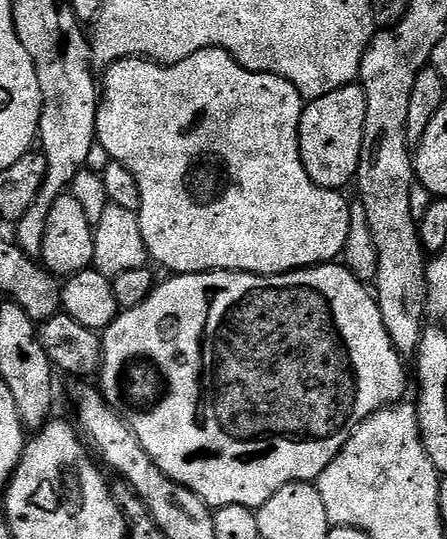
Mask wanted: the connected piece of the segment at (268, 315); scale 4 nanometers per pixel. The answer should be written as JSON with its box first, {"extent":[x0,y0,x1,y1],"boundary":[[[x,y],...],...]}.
{"extent":[98,261,410,509],"boundary":[[[336,261],[325,263],[319,267],[306,267],[302,271],[287,271],[284,275],[251,275],[245,271],[204,271],[200,275],[173,274],[171,277],[168,277],[165,283],[163,280],[163,282],[154,288],[150,293],[150,297],[146,297],[146,301],[142,301],[142,305],[138,305],[129,311],[121,310],[115,321],[103,331],[101,362],[98,372],[100,392],[104,394],[106,402],[115,411],[120,412],[120,418],[128,424],[134,437],[138,439],[142,445],[142,449],[148,454],[150,461],[178,485],[182,485],[186,489],[193,491],[203,503],[207,503],[213,509],[225,507],[226,505],[246,505],[247,507],[258,509],[262,505],[266,505],[266,501],[270,501],[270,497],[274,497],[274,493],[278,493],[278,489],[282,489],[286,485],[290,485],[291,483],[311,483],[319,479],[326,469],[326,465],[330,465],[330,461],[334,461],[334,457],[338,457],[338,453],[346,445],[349,437],[371,415],[378,413],[384,407],[391,407],[405,398],[404,386],[407,383],[409,386],[410,383],[409,372],[408,375],[404,372],[405,360],[390,341],[390,333],[386,333],[386,321],[382,321],[382,313],[380,312],[380,307],[376,304],[375,294],[369,288],[367,291],[364,287],[367,286],[357,279],[347,267]]]}

